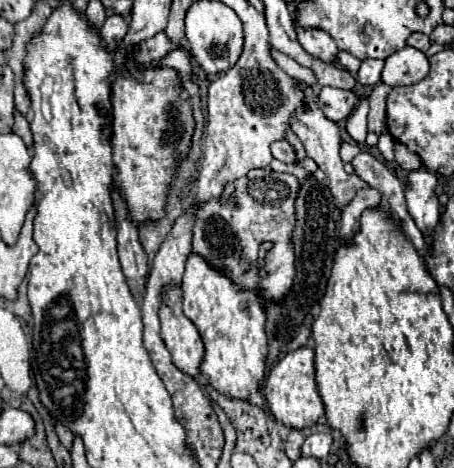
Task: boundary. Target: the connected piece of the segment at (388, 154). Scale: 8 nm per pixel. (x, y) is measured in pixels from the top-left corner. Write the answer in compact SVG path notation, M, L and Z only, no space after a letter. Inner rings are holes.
M382 133L379 135L377 148L386 161L394 158L394 152L392 151L394 150L394 139L392 139L389 133Z

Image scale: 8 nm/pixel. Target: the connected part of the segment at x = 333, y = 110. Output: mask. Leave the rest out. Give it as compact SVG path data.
M324 87L318 95L318 107L322 113L332 121L344 121L356 107L356 95L352 91L336 89L336 87Z

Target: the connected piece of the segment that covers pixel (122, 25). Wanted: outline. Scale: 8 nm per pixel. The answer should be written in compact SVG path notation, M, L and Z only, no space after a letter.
M108 15L104 25L100 27L100 39L106 45L116 45L120 43L128 33L128 21L120 15Z

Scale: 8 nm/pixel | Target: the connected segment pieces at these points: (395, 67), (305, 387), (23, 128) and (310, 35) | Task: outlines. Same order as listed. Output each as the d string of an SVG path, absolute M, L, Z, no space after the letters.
M404 47L386 59L386 79L382 81L390 87L414 85L422 81L428 75L428 71L428 57L414 47Z
M300 347L288 353L282 361L278 361L266 379L264 397L276 421L292 429L312 427L324 415L324 405L322 405L322 399L318 395L318 387L314 381L314 349Z
M14 111L14 131L16 135L20 135L26 143L28 149L32 149L32 131L30 131L30 123L28 119L20 113L20 111Z
M296 27L298 31L298 41L300 45L316 59L324 61L324 63L332 63L338 59L338 47L334 43L334 39L324 33L324 31L316 31L316 29L302 29Z

